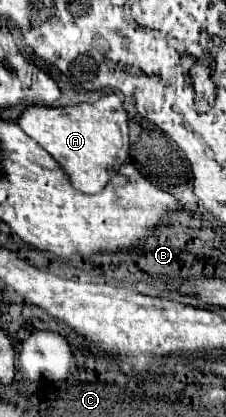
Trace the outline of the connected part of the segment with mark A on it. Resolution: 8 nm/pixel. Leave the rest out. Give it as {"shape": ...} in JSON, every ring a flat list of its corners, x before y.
{"shape":[[104,94,94,104,30,106,20,116,20,128,36,140,68,172,70,182,84,194,102,192,128,158,128,114,116,94]]}

